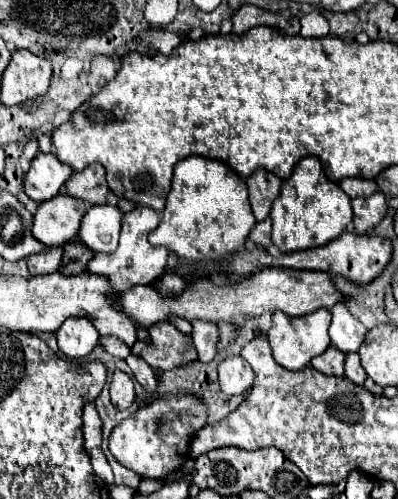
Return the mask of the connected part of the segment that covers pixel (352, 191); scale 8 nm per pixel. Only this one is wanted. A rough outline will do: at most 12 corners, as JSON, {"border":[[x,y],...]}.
{"border":[[344,178],[338,184],[350,198],[368,198],[374,180]]}

